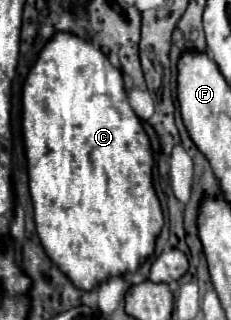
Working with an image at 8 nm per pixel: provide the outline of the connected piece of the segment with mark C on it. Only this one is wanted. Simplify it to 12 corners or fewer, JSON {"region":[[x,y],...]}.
{"region":[[58,32],[22,130],[34,222],[80,290],[164,216],[122,72]]}

